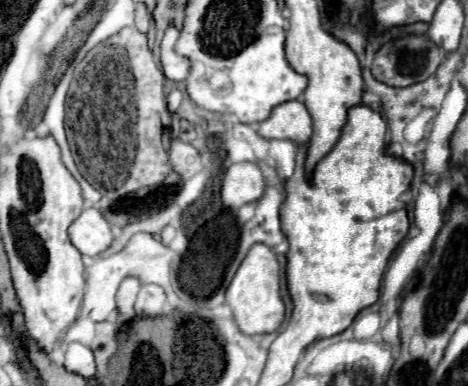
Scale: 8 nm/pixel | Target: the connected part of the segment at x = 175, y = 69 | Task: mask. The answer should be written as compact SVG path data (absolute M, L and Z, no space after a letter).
M170 27L162 39L162 51L160 51L160 61L162 69L168 81L184 81L188 75L188 59L180 59L180 55L174 53L174 43L178 39L178 29Z

